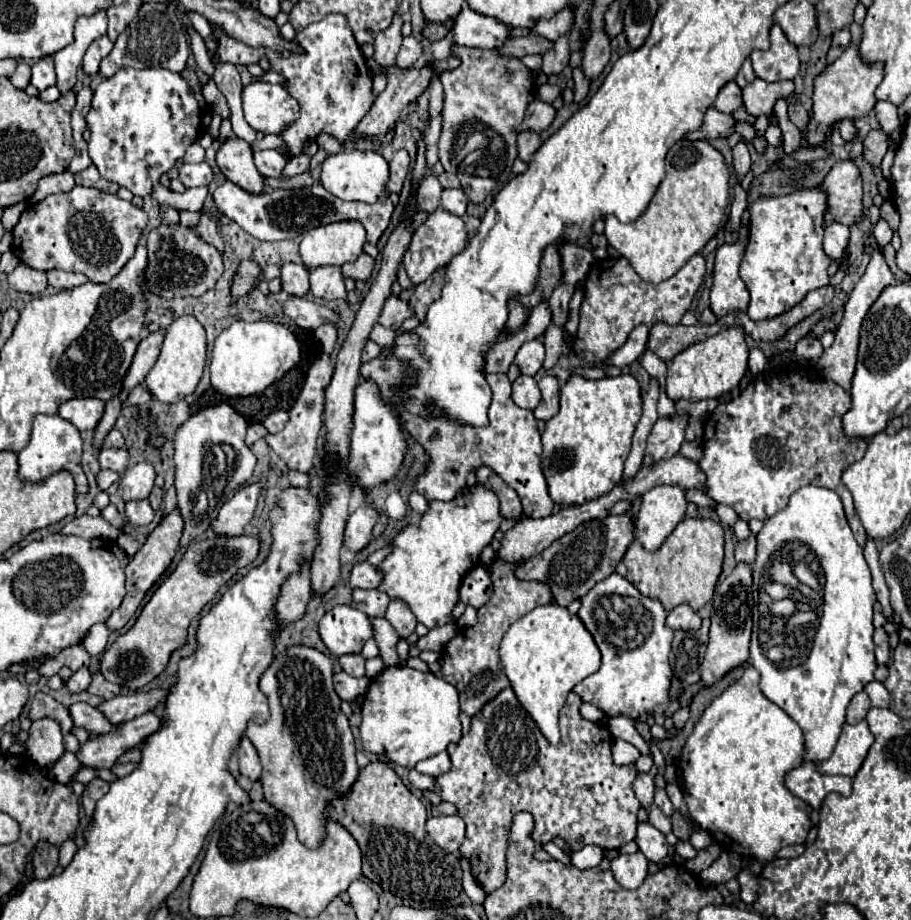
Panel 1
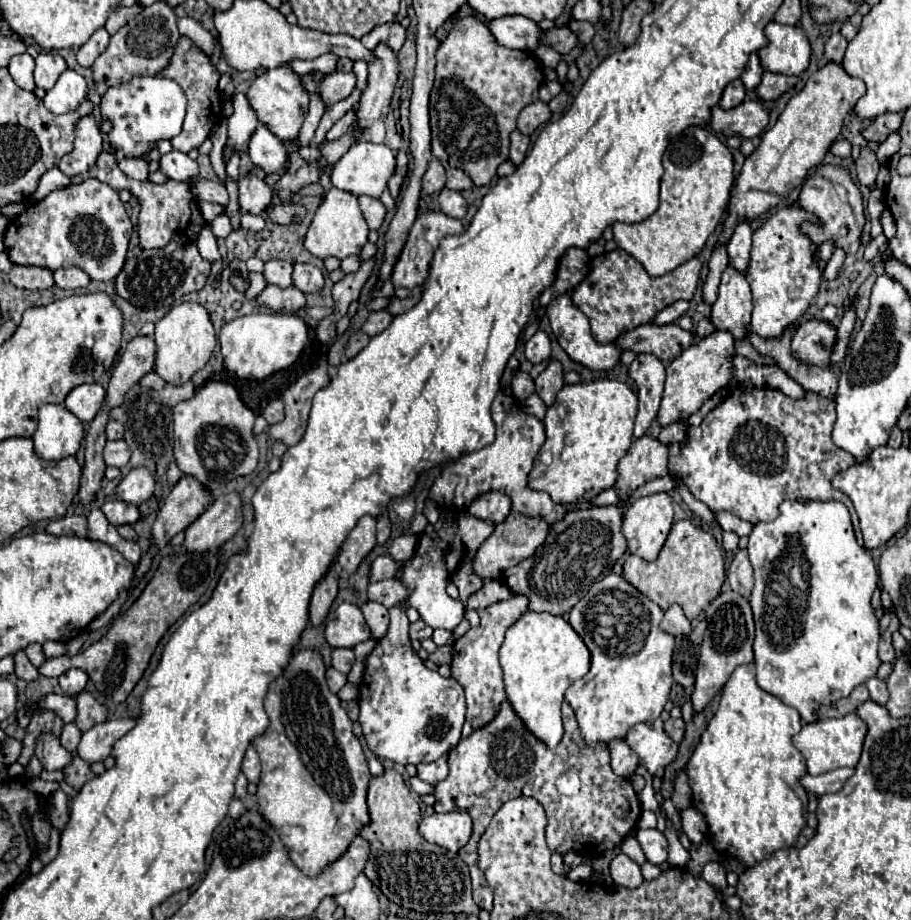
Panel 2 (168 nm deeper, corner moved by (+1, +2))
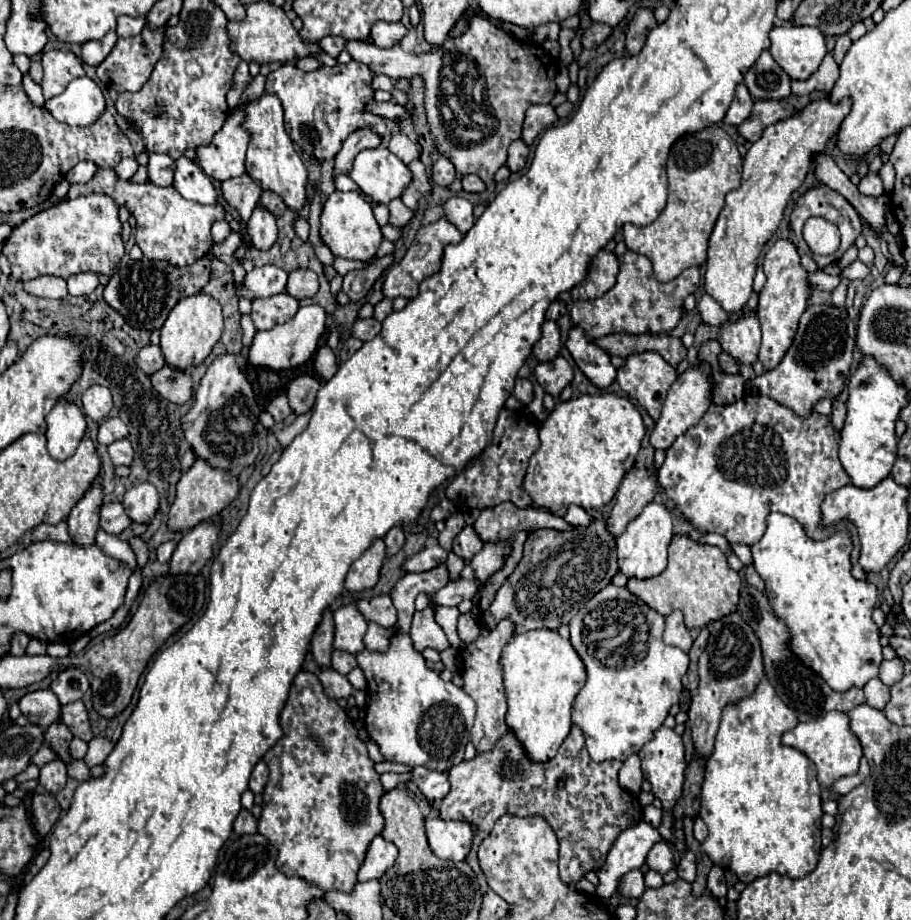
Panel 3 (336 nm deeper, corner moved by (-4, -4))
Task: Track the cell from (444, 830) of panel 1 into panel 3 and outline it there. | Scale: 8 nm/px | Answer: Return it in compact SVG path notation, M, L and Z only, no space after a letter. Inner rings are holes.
M427 819L427 839L431 851L439 859L451 859L451 861L463 861L471 849L471 825L465 821L443 821Z

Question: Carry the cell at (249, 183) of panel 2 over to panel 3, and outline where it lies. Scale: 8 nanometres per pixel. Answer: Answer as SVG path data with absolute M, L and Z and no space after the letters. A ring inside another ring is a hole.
M257 205L251 213L251 219L247 223L253 247L257 249L269 249L277 241L277 225L275 215L271 211L265 211L265 207Z

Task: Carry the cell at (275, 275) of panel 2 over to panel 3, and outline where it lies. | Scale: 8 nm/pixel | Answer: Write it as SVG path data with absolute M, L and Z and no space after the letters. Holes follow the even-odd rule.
M263 265L263 267L255 267L251 273L247 273L245 277L245 291L243 287L237 289L237 293L249 299L257 299L257 297L271 297L277 293L285 291L285 283L287 283L287 273L281 267L275 265Z

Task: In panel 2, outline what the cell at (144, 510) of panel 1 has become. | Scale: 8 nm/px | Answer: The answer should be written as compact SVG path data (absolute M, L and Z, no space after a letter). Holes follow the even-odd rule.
M120 499L106 501L100 509L102 509L102 513L106 515L106 519L108 519L112 525L116 525L116 527L120 527L120 525L132 525L132 523L136 523L138 517L140 517L140 511L138 511L134 505L128 505L128 503L120 501Z

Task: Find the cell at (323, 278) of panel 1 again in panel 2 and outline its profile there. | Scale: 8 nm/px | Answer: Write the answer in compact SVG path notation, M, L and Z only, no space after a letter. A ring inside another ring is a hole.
M294 263L292 285L302 293L318 293L324 285L324 275L312 263Z

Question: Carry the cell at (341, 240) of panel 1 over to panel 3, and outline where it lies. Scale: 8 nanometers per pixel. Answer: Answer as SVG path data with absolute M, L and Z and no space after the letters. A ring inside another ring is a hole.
M333 191L321 211L321 241L331 249L331 253L335 257L341 259L359 259L359 261L367 261L375 255L379 243L381 243L381 229L373 217L371 205L367 203L367 199L363 195L359 195L357 191Z

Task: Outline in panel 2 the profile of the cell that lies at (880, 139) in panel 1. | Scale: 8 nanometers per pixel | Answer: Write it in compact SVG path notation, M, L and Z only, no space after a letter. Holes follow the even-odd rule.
M864 147L864 149L860 151L860 159L856 161L858 183L860 183L860 185L866 185L866 187L872 187L874 181L876 181L878 169L880 169L880 163L878 163L878 159L876 159L876 153L872 153L868 147Z

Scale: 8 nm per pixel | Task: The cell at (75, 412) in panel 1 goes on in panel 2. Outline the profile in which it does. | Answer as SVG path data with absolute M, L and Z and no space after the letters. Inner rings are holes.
M100 383L90 385L78 385L72 389L64 401L64 405L80 419L80 421L92 421L96 413L102 409L104 403L104 387Z

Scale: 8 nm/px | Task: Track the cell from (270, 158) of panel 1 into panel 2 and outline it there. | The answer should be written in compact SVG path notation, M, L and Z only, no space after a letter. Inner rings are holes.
M260 125L254 131L248 147L248 155L256 167L266 171L266 175L272 175L284 169L284 163L288 159L284 141L280 141L266 125Z

